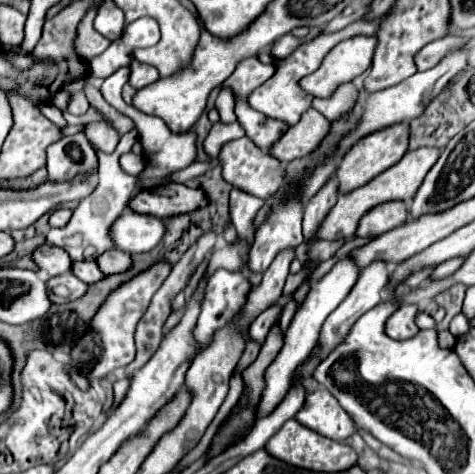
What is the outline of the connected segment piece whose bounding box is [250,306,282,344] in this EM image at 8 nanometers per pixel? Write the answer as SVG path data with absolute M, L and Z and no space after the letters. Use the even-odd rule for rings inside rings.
M270 306L270 308L266 308L266 310L262 312L262 316L258 316L258 318L252 322L252 326L250 326L250 340L252 340L252 342L264 344L264 338L268 336L270 326L274 324L274 320L276 320L280 308L282 308L282 306Z

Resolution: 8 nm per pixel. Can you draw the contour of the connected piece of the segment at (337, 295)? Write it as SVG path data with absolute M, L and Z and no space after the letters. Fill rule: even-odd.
M350 256L342 258L322 280L318 280L314 284L314 288L308 294L308 300L302 304L302 308L298 308L298 312L294 314L288 332L284 336L284 346L280 350L280 354L276 356L276 360L270 364L270 368L266 370L266 392L262 394L262 404L258 406L258 418L266 416L270 410L274 410L278 404L274 404L274 400L278 400L278 396L282 396L282 392L286 392L286 388L290 386L294 368L312 352L318 332L324 324L324 320L328 318L330 312L334 312L334 308L338 308L338 304L350 294L350 290L354 288L356 280L358 280L360 270L356 268L356 264L350 260Z

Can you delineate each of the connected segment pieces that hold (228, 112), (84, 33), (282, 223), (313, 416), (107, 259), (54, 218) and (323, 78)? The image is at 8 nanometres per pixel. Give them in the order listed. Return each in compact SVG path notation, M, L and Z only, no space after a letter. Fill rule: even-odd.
M222 88L218 98L216 98L216 108L220 112L220 120L222 122L234 122L234 94L230 92L230 88Z
M90 10L84 18L84 22L80 24L78 28L78 38L76 38L76 46L78 46L78 52L80 56L88 62L96 56L100 56L112 42L108 38L104 38L102 34L98 34L94 28L92 28L92 20L96 16L96 10Z
M286 204L286 208L278 208L278 212L258 228L250 248L248 268L254 274L262 274L282 248L298 244L302 244L302 204Z
M318 388L312 394L308 394L304 406L294 418L302 426L338 442L358 432L358 426L350 418L350 414L338 404L338 400L326 388Z
M114 250L114 252L104 252L102 256L98 256L98 266L102 268L102 272L104 274L122 274L122 272L126 272L126 270L130 270L132 268L132 258L130 258L130 254L126 254L126 252L122 252L122 250Z
M58 208L58 210L50 216L50 226L52 226L52 228L62 228L62 226L66 226L68 220L70 220L70 216L72 216L72 210Z
M354 36L336 44L322 66L298 82L300 88L314 98L330 98L340 84L352 82L370 68L376 46L376 36Z

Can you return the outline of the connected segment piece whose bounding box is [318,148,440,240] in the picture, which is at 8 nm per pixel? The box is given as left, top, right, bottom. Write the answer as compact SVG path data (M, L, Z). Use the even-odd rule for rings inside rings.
M418 148L418 150L406 152L398 164L394 164L392 168L388 168L386 172L382 172L374 180L370 180L370 184L366 184L362 188L356 188L354 192L350 192L346 196L338 196L338 202L330 210L330 216L326 218L326 224L322 224L322 232L318 232L318 236L322 236L322 240L354 238L362 216L366 212L370 212L372 208L376 208L378 204L392 202L392 200L402 200L402 202L410 204L412 198L414 198L414 194L416 194L416 190L420 188L424 176L436 164L438 156L440 156L440 150L438 148Z

